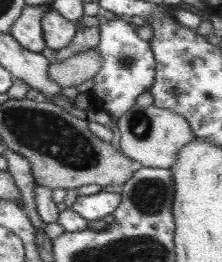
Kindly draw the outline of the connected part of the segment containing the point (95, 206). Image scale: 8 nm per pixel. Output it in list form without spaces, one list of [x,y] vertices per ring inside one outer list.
[[[98,191],[95,194],[77,196],[69,207],[84,220],[100,220],[108,214],[113,214],[121,196],[114,192]]]

